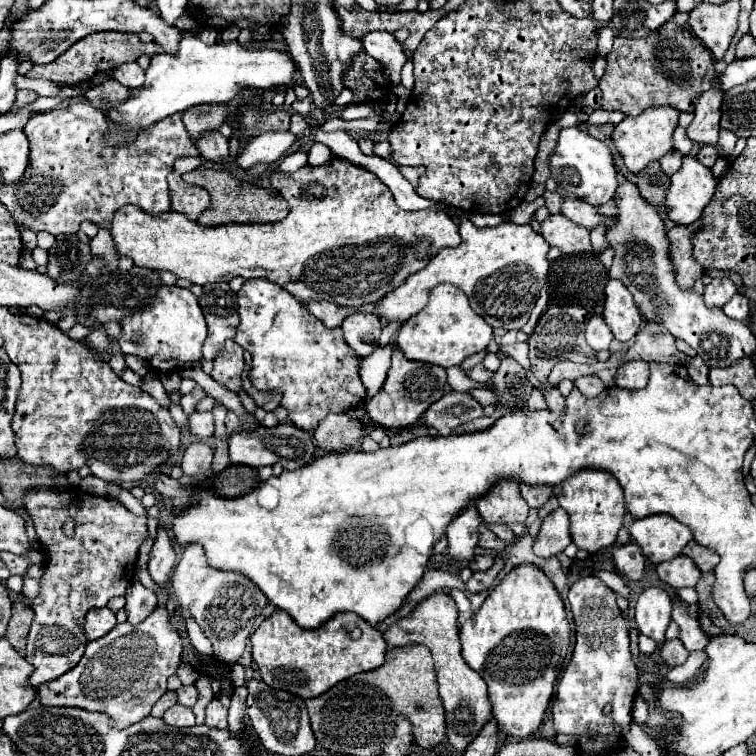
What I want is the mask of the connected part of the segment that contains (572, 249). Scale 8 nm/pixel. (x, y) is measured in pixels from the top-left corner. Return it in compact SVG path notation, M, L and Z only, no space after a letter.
M549 215L541 223L541 235L545 241L553 247L557 247L561 253L595 253L601 255L599 251L593 249L589 243L589 229L575 225L563 215Z

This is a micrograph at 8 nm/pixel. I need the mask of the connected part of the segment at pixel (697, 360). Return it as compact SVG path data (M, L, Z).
M698 355L693 357L693 359L689 359L687 371L689 371L689 377L691 377L697 385L707 385L707 383L709 383L709 379L707 379L709 367L705 365L705 361Z

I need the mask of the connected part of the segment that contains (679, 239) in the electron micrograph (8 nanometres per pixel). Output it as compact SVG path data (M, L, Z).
M675 225L667 231L669 239L669 259L675 269L675 279L681 289L691 289L695 281L703 275L703 269L695 263L693 259L693 245L689 241L689 235L697 229L699 225L689 225L681 227Z

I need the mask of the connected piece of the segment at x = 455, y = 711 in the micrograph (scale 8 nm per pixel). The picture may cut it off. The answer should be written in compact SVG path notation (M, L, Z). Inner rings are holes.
M431 593L429 597L419 601L419 605L405 619L399 619L393 625L383 625L381 633L391 647L403 647L413 643L429 647L435 661L439 695L443 699L447 715L447 739L455 749L463 751L481 731L481 727L491 719L491 703L487 699L487 685L473 669L467 667L461 657L455 601L445 593Z

